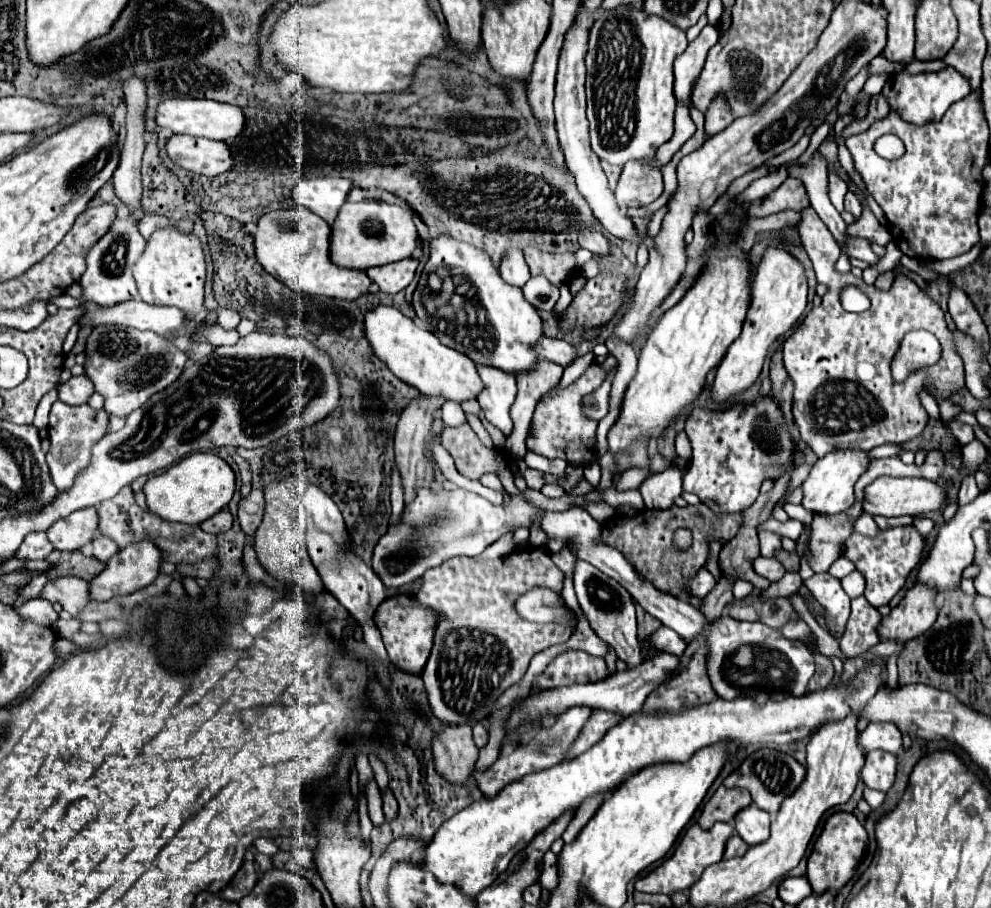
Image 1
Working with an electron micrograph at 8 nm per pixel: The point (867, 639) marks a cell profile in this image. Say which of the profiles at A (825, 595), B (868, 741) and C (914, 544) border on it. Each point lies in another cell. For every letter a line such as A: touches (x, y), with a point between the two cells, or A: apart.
A: touches (847, 620)
B: apart
C: touches (869, 602)

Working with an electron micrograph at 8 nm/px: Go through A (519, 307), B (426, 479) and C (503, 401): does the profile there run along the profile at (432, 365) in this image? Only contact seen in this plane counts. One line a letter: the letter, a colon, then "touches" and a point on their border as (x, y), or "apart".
A: touches (446, 344)
B: touches (434, 395)
C: touches (480, 380)

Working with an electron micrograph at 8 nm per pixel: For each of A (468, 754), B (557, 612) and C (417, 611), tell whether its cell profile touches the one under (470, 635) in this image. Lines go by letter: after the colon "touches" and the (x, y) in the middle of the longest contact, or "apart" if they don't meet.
A: touches (457, 724)
B: touches (534, 621)
C: touches (434, 631)

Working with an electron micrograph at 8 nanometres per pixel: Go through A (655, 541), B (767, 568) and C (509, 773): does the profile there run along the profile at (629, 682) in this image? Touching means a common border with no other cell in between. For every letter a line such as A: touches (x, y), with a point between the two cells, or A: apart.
A: apart
B: apart
C: touches (574, 705)

